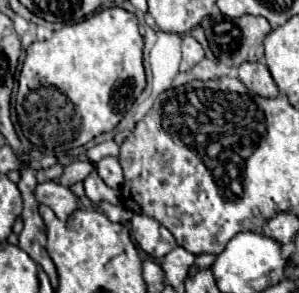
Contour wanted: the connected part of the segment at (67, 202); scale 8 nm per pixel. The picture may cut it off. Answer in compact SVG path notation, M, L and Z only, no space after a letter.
M43 182L37 186L35 196L41 204L49 206L59 220L65 220L75 210L79 210L79 198L73 194L71 188L61 186L59 182Z

